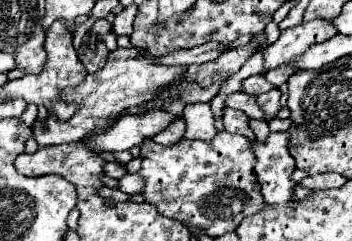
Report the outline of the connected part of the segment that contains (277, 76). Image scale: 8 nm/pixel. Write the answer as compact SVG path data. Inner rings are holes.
M281 65L281 67L277 67L277 69L267 71L267 73L265 73L265 79L267 79L269 83L273 83L275 87L281 87L283 83L287 83L287 79L289 79L293 73L295 73L293 67L289 67L289 65L283 67L283 65Z

